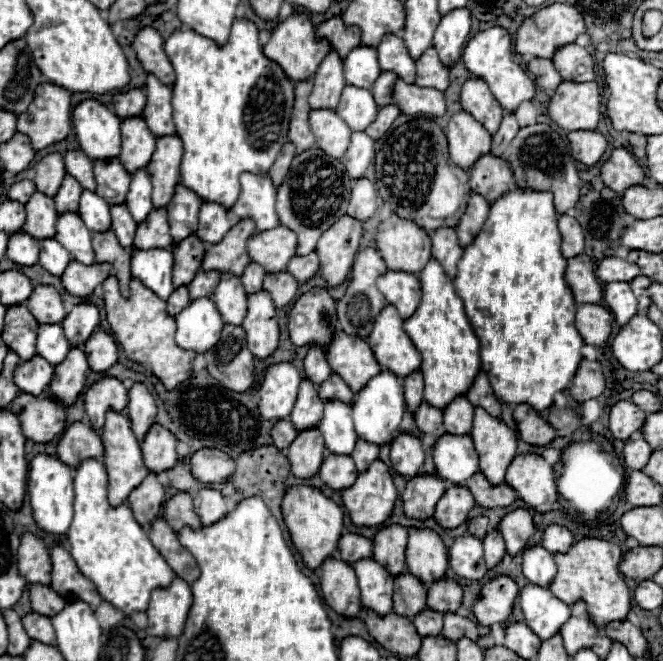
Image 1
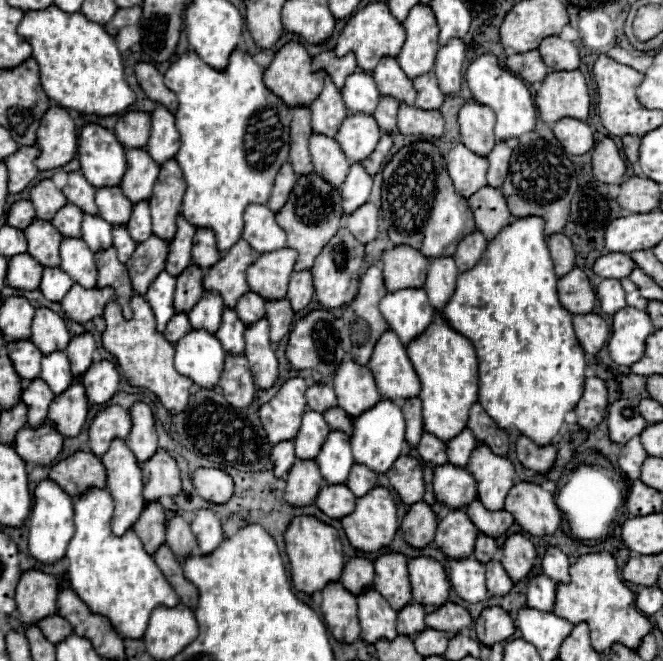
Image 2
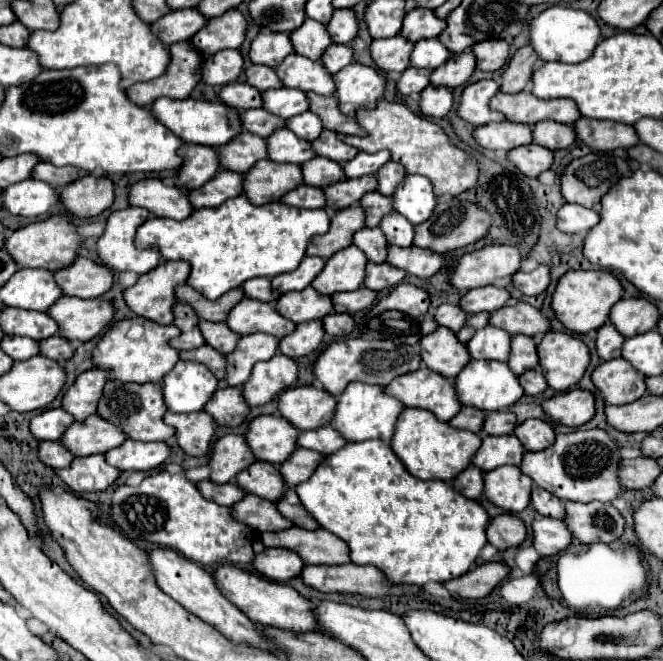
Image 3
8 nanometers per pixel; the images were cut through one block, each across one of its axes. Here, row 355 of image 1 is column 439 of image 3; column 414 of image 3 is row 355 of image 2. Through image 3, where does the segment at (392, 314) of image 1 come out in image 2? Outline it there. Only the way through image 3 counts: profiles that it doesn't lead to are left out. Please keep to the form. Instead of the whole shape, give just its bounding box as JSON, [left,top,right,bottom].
[370,330,418,400]

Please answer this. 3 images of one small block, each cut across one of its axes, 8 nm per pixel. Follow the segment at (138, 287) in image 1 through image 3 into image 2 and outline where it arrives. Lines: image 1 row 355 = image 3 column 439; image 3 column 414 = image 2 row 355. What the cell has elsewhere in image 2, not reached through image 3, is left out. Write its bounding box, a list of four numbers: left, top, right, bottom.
[102,296,194,412]

